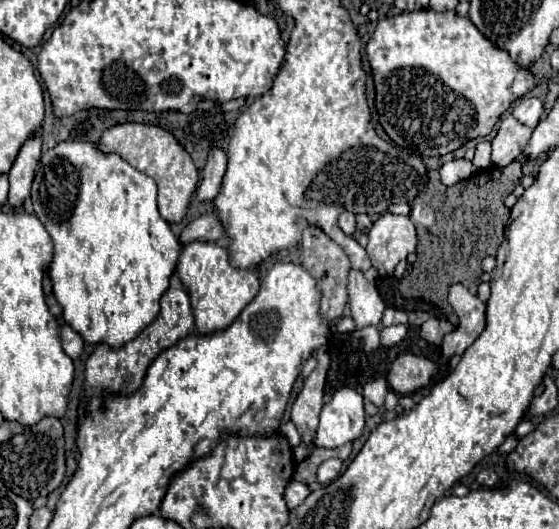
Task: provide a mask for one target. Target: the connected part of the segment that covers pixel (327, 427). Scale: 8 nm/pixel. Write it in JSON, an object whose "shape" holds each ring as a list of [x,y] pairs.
{"shape":[[[352,388],[338,390],[320,412],[320,426],[310,444],[294,448],[294,458],[304,460],[314,448],[338,448],[356,440],[364,430],[364,402]]]}

